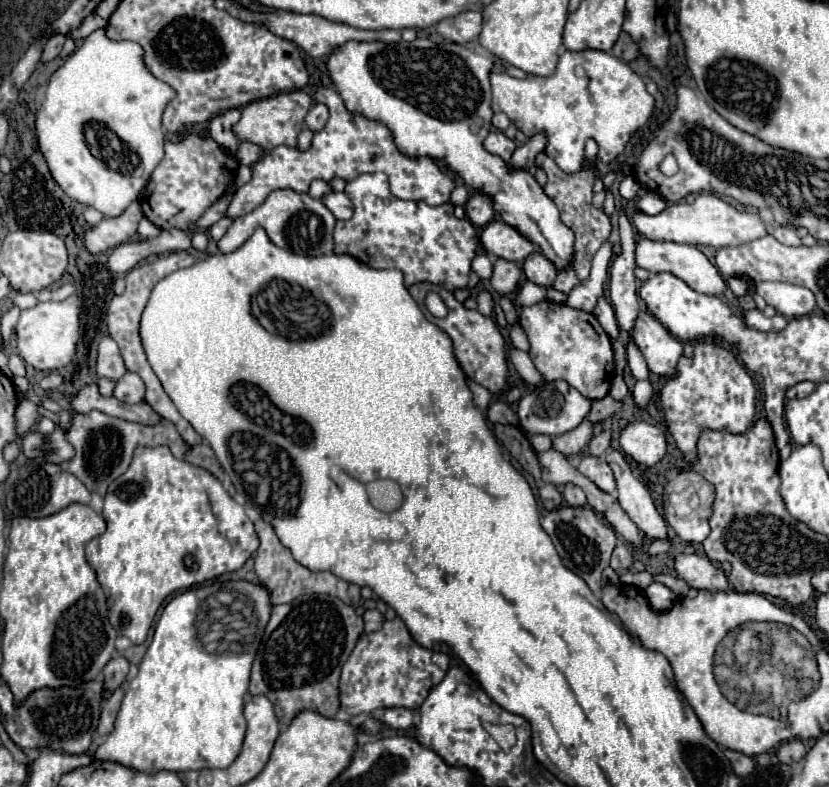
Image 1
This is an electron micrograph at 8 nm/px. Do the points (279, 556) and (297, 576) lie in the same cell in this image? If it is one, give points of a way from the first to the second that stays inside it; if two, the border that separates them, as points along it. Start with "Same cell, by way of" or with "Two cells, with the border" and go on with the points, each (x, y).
Same cell, by way of (290, 565)

